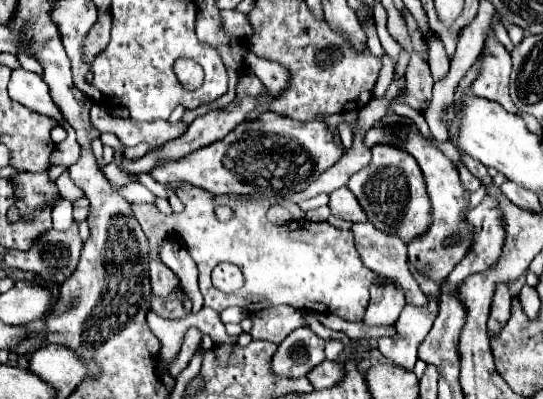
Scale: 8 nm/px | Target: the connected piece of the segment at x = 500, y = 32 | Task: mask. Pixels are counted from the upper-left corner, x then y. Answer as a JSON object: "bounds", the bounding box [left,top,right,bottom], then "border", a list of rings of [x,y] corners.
{"bounds":[491,16,513,52],"border":[[[494,16],[492,17],[491,28],[494,30],[495,37],[501,44],[506,46],[506,49],[511,52],[513,49],[512,42],[508,36],[507,29],[504,27],[502,22],[497,21]]]}

